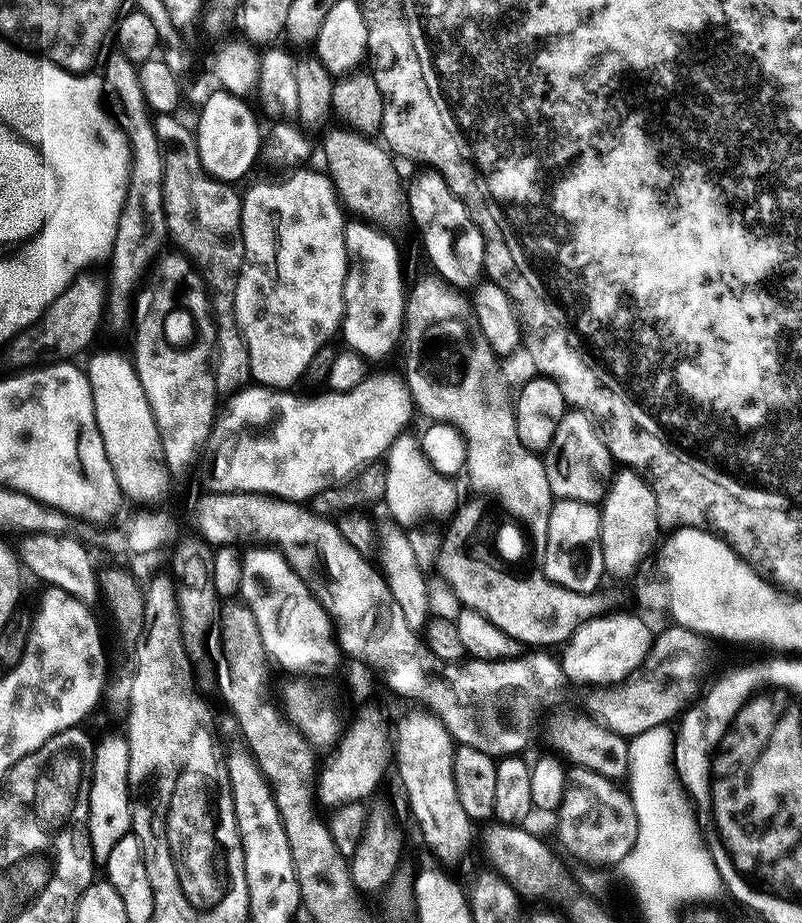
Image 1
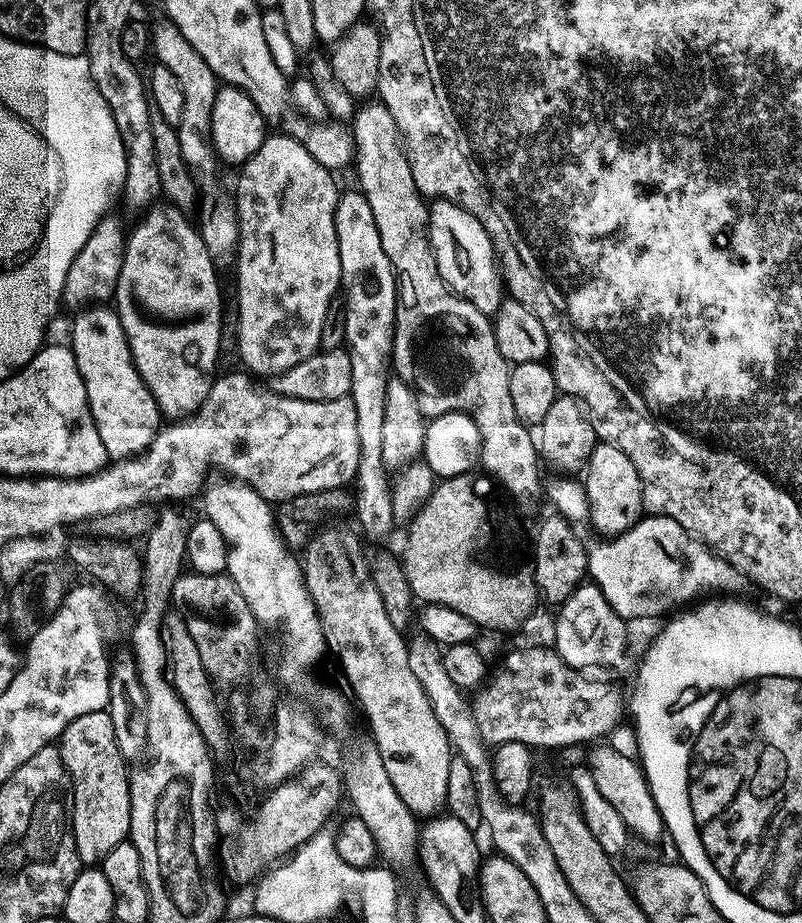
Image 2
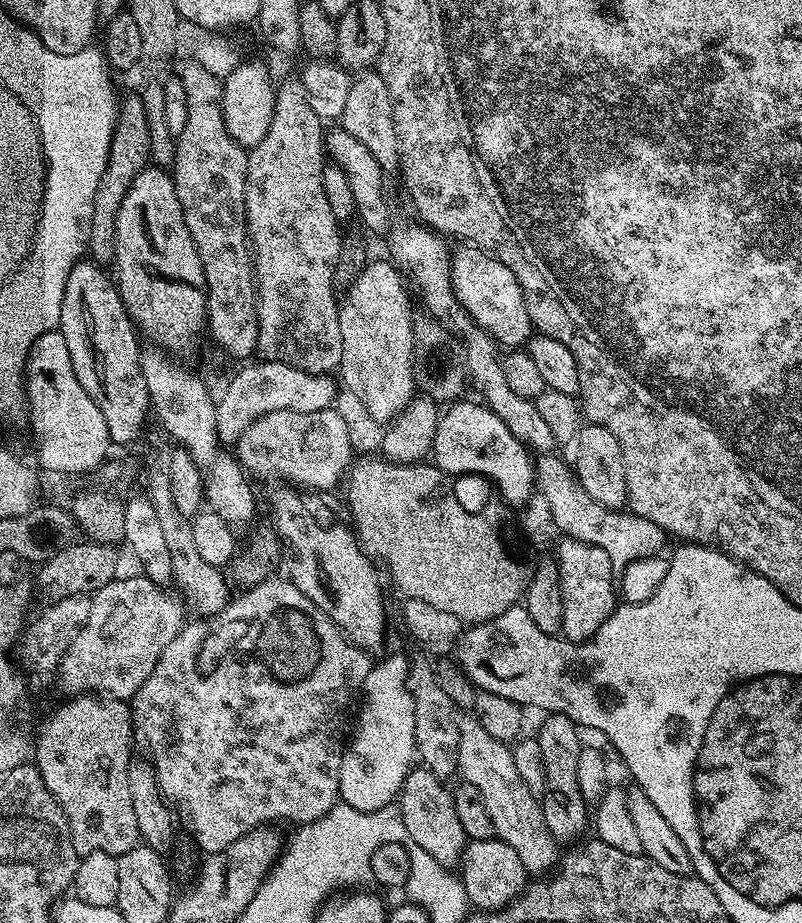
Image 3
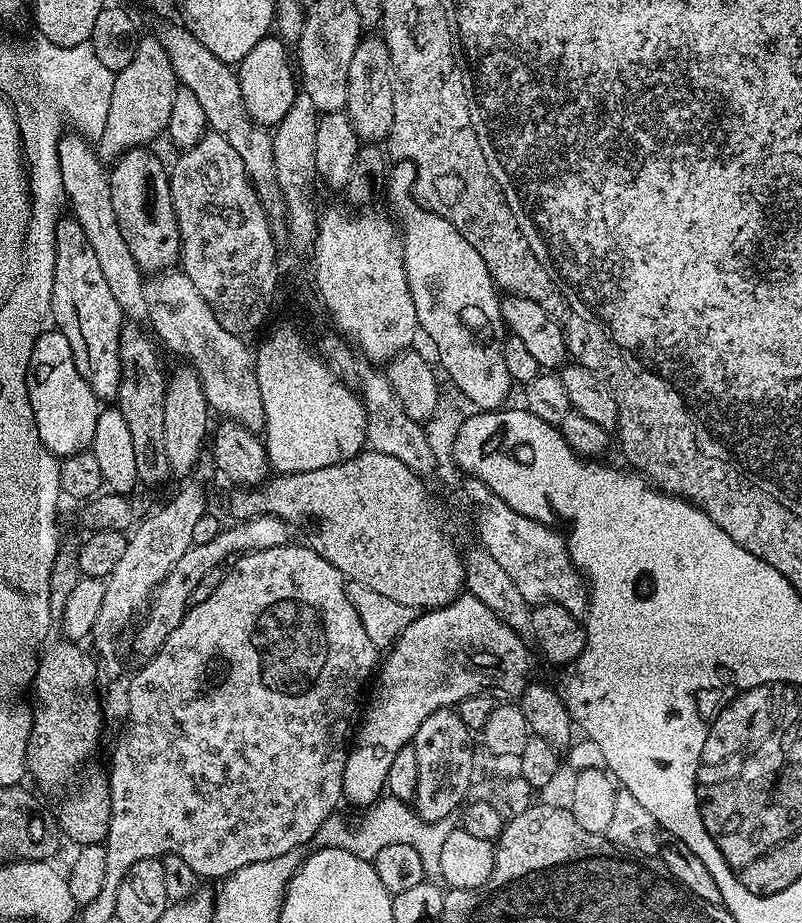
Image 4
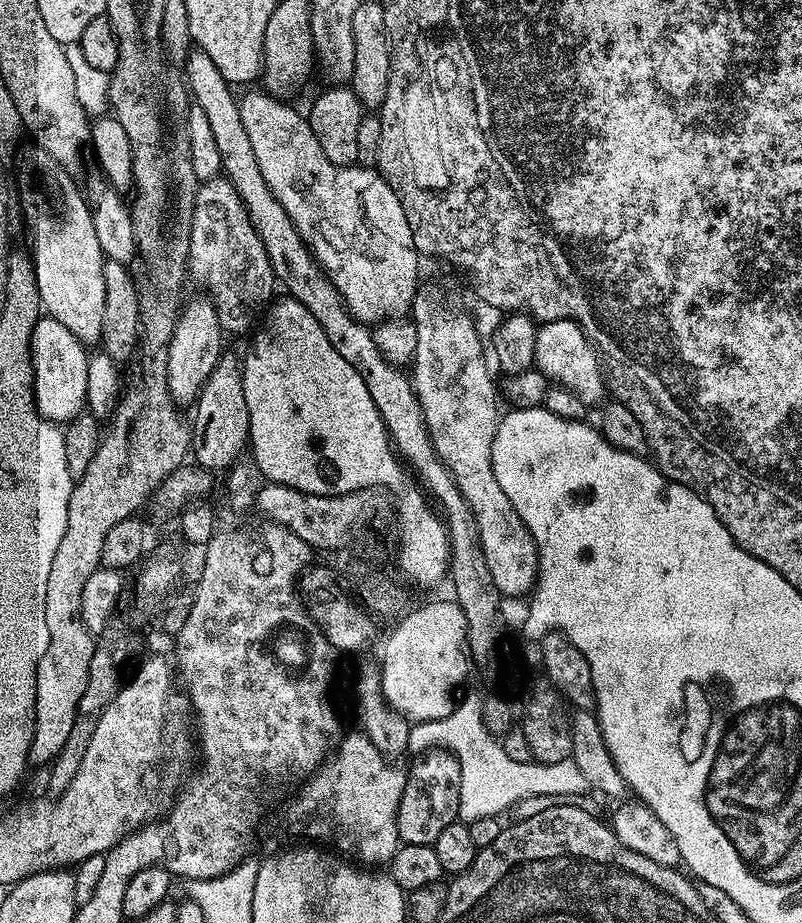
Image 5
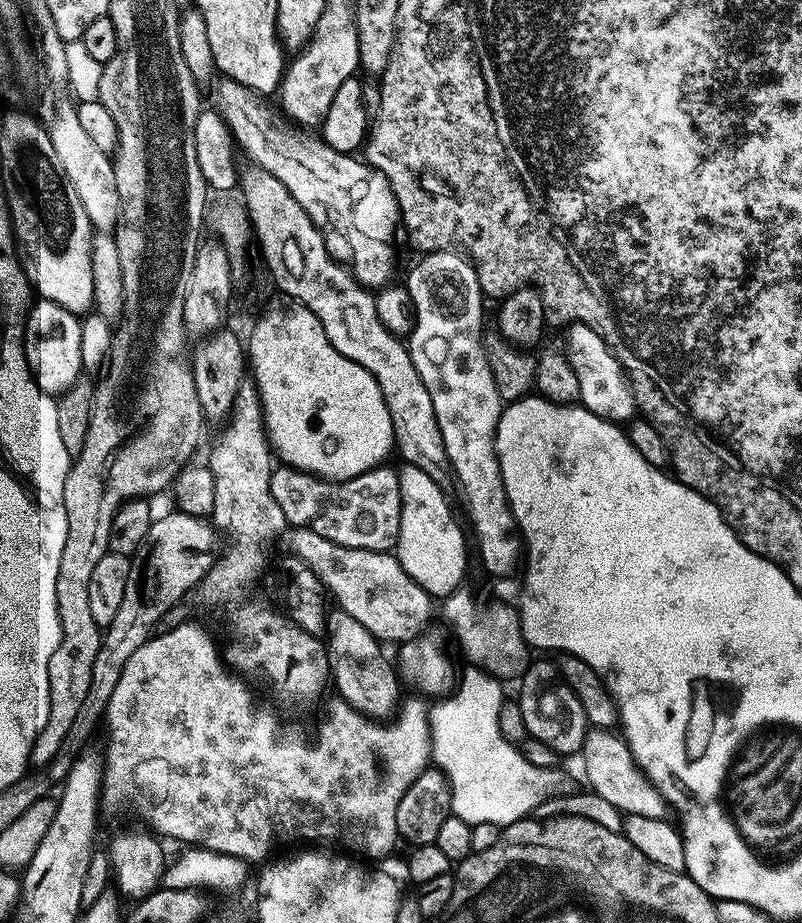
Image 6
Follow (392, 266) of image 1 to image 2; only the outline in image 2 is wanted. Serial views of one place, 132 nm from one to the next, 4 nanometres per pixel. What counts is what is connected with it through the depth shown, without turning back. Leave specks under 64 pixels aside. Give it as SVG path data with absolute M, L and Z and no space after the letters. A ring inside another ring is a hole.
M340 192L334 210L334 230L338 234L342 303L346 310L344 343L352 358L350 398L356 407L360 442L360 458L354 481L354 513L360 523L359 531L365 537L368 535L372 540L384 540L391 534L392 523L398 515L394 490L390 485L390 470L382 458L384 394L390 379L388 359L394 356L397 329L396 271L392 268L390 258L386 258L386 250L382 250L382 238L378 238L374 210L370 210L370 202L366 202L363 192Z

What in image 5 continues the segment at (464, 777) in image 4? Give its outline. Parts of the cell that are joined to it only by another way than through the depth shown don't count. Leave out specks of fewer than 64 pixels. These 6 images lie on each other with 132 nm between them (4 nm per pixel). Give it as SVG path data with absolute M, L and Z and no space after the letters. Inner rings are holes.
M444 748L429 749L426 758L418 759L408 768L399 800L396 825L401 843L433 845L438 834L459 817L461 800L461 763Z

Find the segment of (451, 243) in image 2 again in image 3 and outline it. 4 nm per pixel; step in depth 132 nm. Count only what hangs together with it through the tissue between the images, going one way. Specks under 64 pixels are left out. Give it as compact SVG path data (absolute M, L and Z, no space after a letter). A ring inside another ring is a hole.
M471 243L460 244L461 248L453 247L452 257L452 289L456 291L459 305L472 315L479 329L487 332L497 345L505 349L516 350L527 345L534 335L534 325L524 305L524 291L514 278L514 274L502 262L498 262L483 248Z

